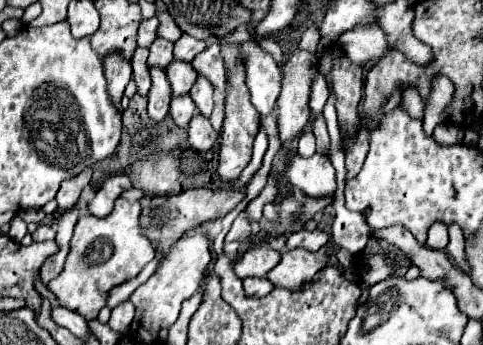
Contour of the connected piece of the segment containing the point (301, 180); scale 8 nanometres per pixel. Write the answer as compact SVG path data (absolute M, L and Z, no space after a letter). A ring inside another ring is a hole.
M285 148L281 150L283 154L287 154L283 178L291 186L307 192L309 196L317 196L317 198L335 194L337 190L335 168L327 156L313 154L311 158L303 158L295 150L285 150Z

